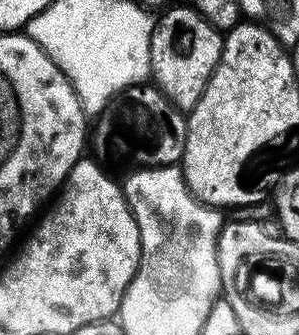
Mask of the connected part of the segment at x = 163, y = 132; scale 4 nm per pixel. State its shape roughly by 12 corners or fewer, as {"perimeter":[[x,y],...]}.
{"perimeter":[[153,85],[115,95],[92,151],[135,168],[182,162],[186,115]]}

